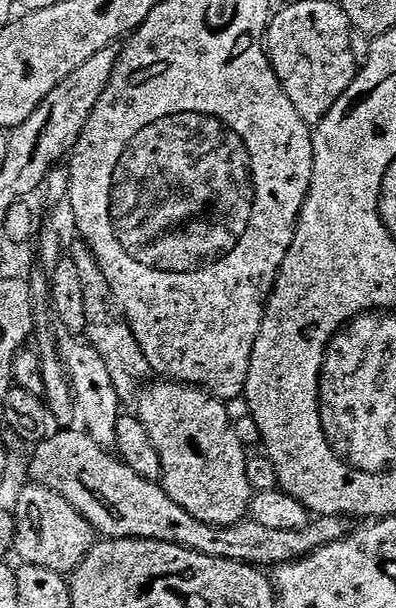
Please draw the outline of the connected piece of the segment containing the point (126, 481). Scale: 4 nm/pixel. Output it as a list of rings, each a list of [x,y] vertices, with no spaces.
[[[59,430],[55,436],[33,449],[34,457],[30,460],[31,481],[34,484],[42,484],[53,492],[58,492],[93,526],[95,533],[103,537],[112,540],[159,540],[161,544],[178,544],[182,548],[193,548],[195,552],[212,558],[240,560],[255,566],[267,566],[266,564],[277,566],[290,564],[294,560],[309,556],[311,552],[320,550],[332,542],[343,540],[352,531],[351,521],[344,516],[319,516],[299,532],[268,530],[268,526],[260,526],[252,518],[227,528],[205,524],[192,518],[192,514],[188,514],[184,506],[176,506],[176,502],[168,498],[161,483],[140,478],[140,474],[136,474],[136,470],[132,470],[132,466],[128,466],[113,451],[101,449],[85,431],[76,431]]]

